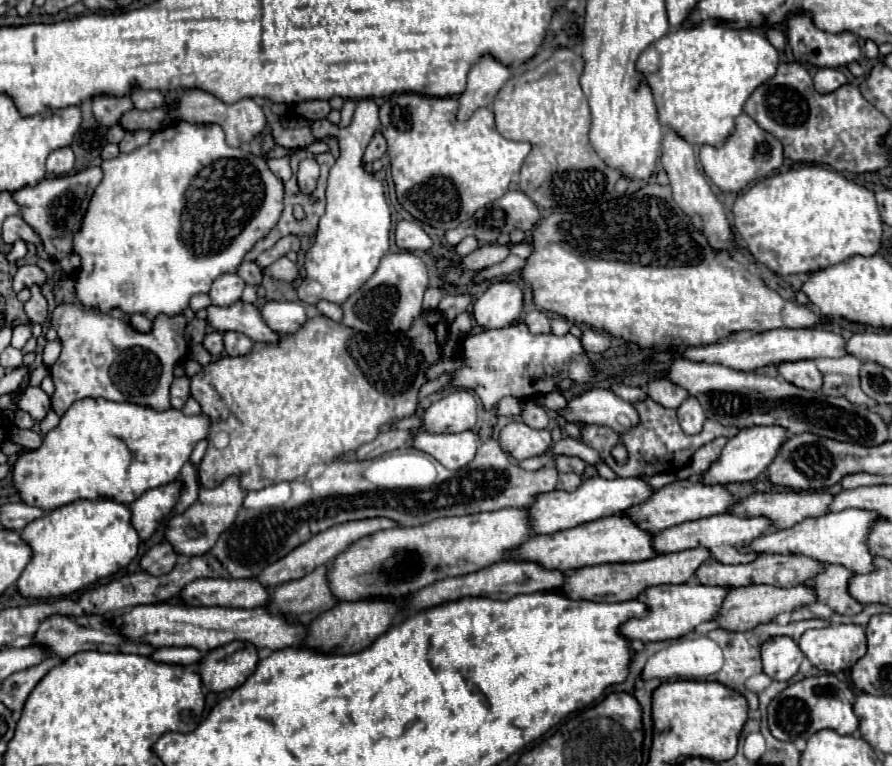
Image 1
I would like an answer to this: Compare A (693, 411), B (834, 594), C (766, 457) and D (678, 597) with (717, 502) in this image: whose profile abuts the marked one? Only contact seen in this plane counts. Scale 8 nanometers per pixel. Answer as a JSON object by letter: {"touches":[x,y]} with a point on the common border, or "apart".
{"A":"apart","B":"apart","C":{"touches":[714,483]},"D":"apart"}

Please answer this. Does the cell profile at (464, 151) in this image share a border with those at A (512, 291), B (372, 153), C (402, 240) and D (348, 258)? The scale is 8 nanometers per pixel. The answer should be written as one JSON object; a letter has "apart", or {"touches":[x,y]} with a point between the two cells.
{"A":"apart","B":{"touches":[385,141]},"C":{"touches":[419,221]},"D":{"touches":[378,116]}}

